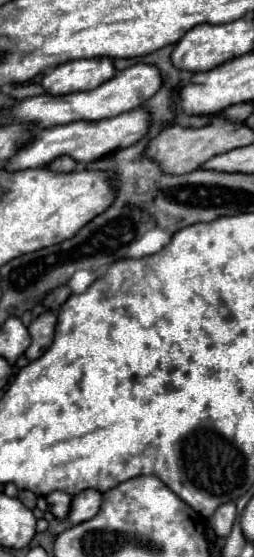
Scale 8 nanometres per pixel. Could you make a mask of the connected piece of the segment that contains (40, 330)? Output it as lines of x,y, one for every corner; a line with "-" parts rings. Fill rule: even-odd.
43,312
39,318
31,322
29,326
31,346
25,350
27,360
37,360
51,346
55,334
55,322
57,322
55,312

